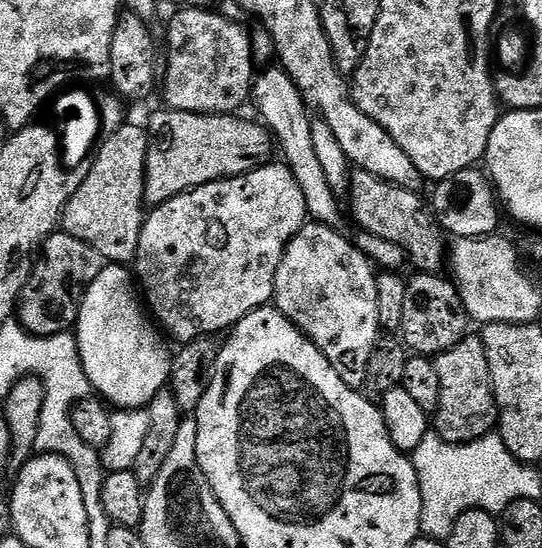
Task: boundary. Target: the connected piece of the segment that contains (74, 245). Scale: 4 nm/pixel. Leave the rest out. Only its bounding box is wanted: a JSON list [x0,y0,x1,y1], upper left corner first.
[16,232,105,338]

